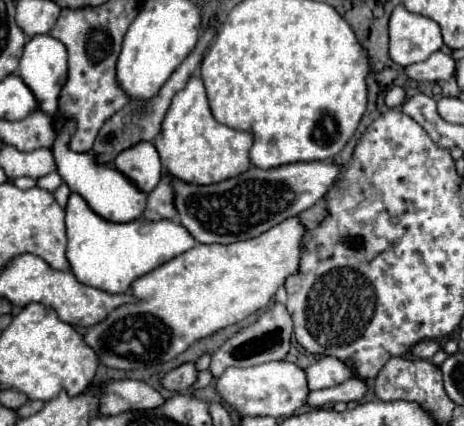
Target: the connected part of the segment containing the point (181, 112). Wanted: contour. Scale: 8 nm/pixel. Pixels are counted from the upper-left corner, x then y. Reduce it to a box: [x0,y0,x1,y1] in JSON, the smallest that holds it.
[153,77,253,185]

